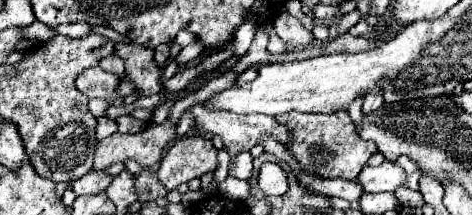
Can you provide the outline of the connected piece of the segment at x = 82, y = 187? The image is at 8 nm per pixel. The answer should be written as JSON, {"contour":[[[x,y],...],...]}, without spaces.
{"contour":[[[89,171],[81,179],[71,181],[71,189],[77,195],[97,195],[97,193],[103,193],[111,185],[111,181],[113,177],[105,171]]]}

